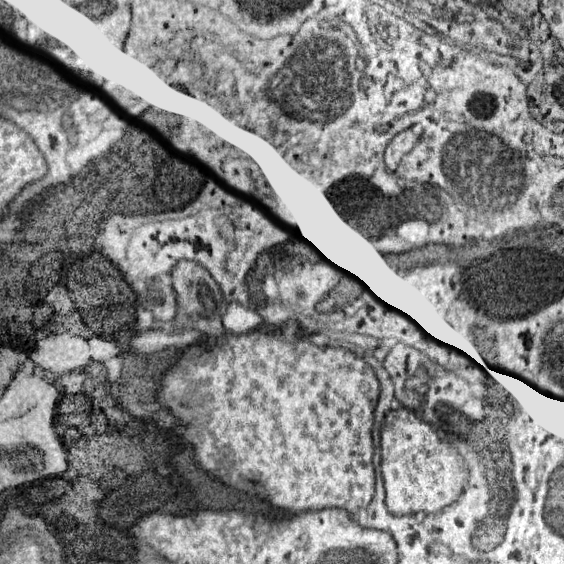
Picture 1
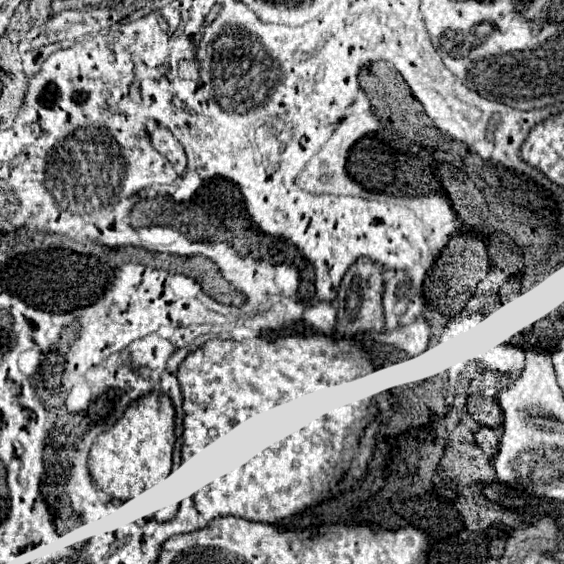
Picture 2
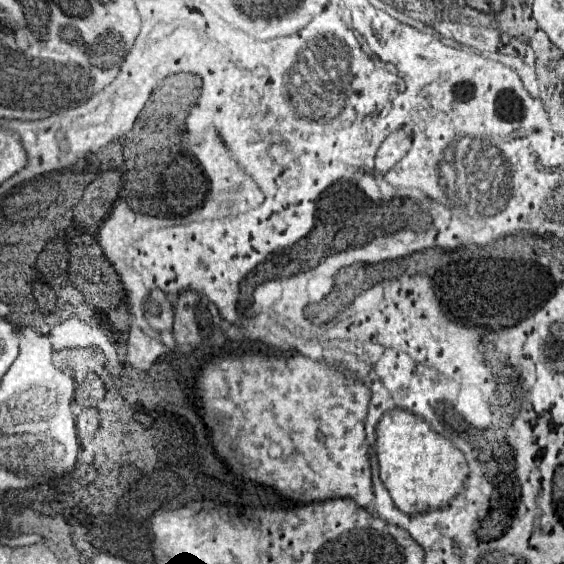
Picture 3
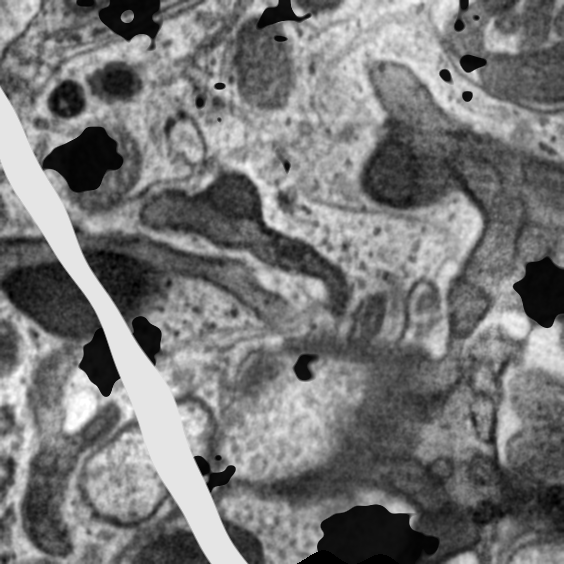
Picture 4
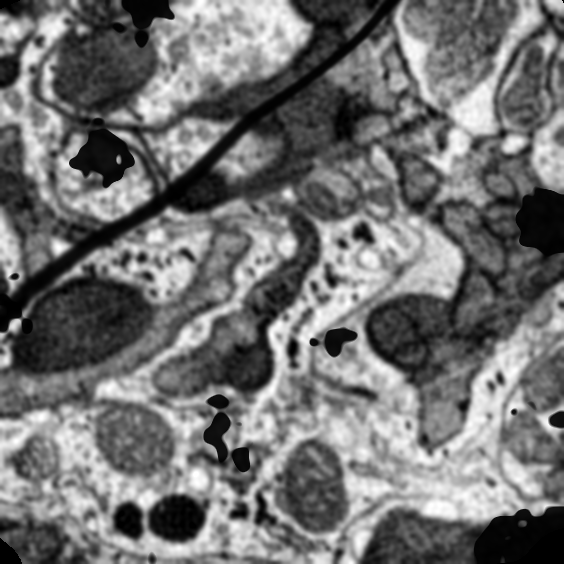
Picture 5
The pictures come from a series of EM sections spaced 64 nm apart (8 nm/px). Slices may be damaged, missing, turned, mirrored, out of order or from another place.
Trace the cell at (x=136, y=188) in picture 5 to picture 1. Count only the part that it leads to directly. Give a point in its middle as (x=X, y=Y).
(x=421, y=474)

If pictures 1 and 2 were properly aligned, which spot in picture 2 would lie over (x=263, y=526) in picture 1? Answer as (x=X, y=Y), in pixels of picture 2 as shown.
(x=306, y=541)

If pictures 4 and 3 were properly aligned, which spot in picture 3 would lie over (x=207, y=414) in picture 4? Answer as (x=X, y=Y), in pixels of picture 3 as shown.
(x=377, y=426)

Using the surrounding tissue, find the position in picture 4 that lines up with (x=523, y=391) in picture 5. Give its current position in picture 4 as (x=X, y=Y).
(x=479, y=76)

